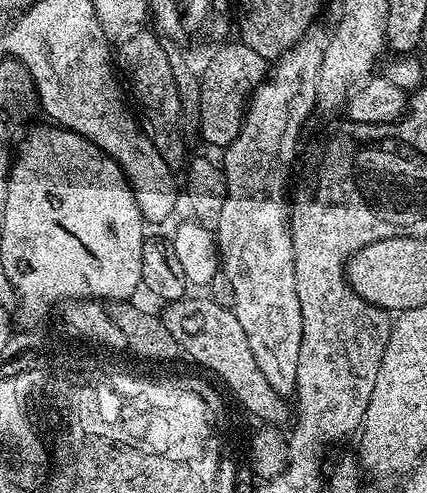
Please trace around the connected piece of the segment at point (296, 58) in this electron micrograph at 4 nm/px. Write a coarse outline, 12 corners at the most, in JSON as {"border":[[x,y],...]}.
{"border":[[329,32],[278,57],[224,149],[215,229],[263,378],[297,387],[285,179]]}

